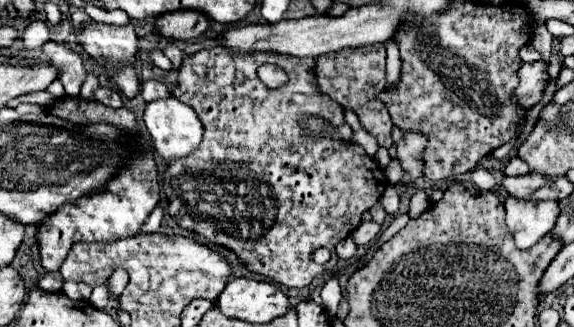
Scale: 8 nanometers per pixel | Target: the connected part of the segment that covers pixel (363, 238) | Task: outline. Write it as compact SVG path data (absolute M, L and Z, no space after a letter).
M362 222L354 232L352 232L352 240L356 242L356 246L364 246L370 244L380 232L380 226L376 222Z

